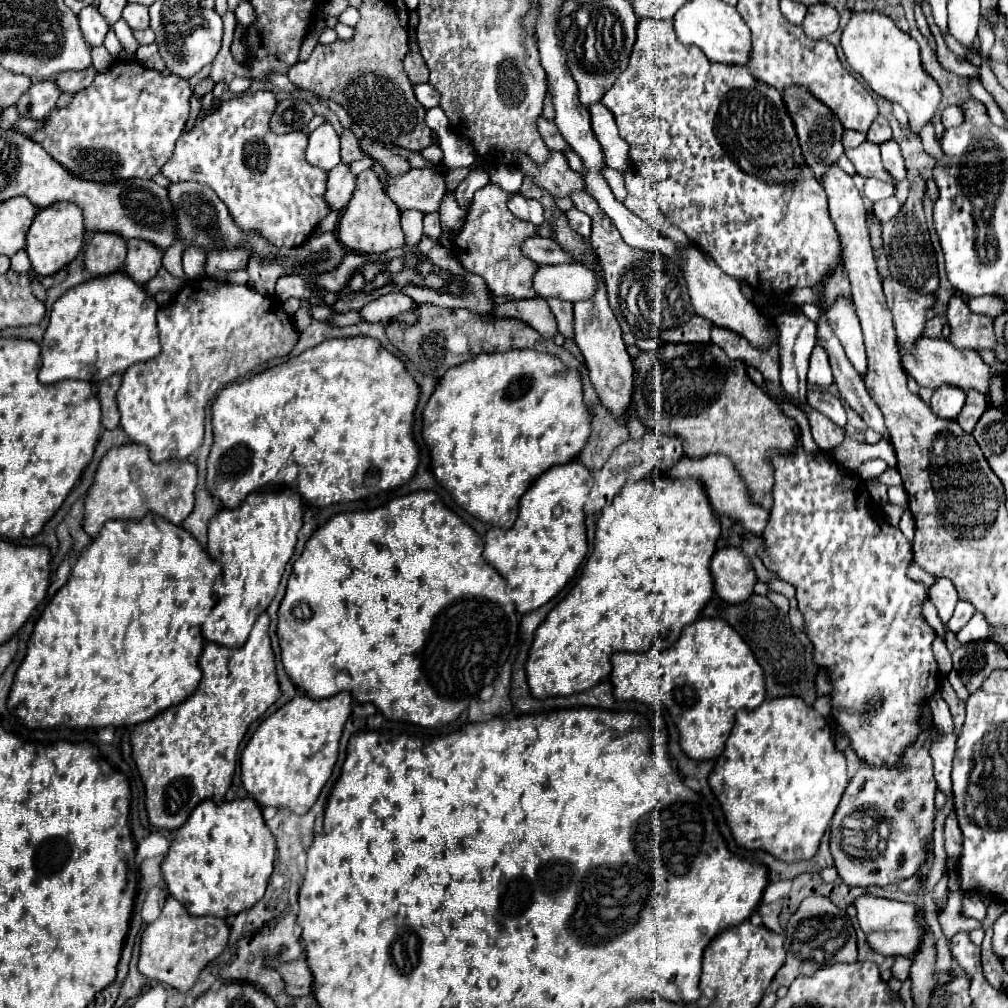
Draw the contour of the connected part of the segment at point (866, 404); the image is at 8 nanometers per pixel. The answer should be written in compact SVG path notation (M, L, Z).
M819 319L819 323L817 323L817 341L829 351L829 363L831 363L833 377L835 377L835 383L839 387L841 399L855 413L861 415L861 419L867 423L867 427L877 431L881 435L881 439L885 439L889 443L889 431L885 429L881 411L877 409L875 401L869 397L869 393L865 389L865 383L861 381L861 377L857 377L857 371L847 361L841 343L831 333L825 319Z

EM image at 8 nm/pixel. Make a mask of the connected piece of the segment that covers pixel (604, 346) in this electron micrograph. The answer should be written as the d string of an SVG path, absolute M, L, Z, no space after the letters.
M603 281L593 301L573 303L573 313L575 313L575 343L585 357L585 365L589 369L589 377L595 385L595 391L599 393L603 405L609 407L615 415L621 415L623 419L633 391L633 363L625 351L625 343L621 339L621 327L609 307Z

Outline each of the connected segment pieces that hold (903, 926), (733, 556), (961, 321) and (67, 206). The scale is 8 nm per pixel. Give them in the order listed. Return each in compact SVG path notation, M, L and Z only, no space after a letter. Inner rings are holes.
M863 895L855 901L857 907L857 919L861 929L867 935L869 945L881 953L881 955L889 955L889 957L913 957L917 953L917 945L923 943L925 937L925 929L919 923L917 917L917 907L909 905L909 903L901 903L901 901L893 901L887 897L875 897L875 895Z
M723 547L711 563L715 593L727 603L741 603L753 595L757 575L749 557L739 547Z
M949 309L947 313L951 325L949 341L957 349L989 349L995 351L997 339L993 331L993 319L985 315L975 315L969 309Z
M63 201L39 209L31 229L27 231L27 245L25 245L33 271L45 277L45 275L55 275L59 269L67 267L79 255L83 247L83 237L85 237L85 227L83 227L83 213L79 205Z

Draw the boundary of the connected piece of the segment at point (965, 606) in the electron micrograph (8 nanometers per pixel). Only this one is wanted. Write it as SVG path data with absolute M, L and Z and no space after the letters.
M959 601L957 607L955 607L953 617L951 617L949 623L947 623L947 627L949 627L953 633L957 633L957 631L959 631L959 629L973 617L973 613L975 613L973 605L969 605L967 601Z

